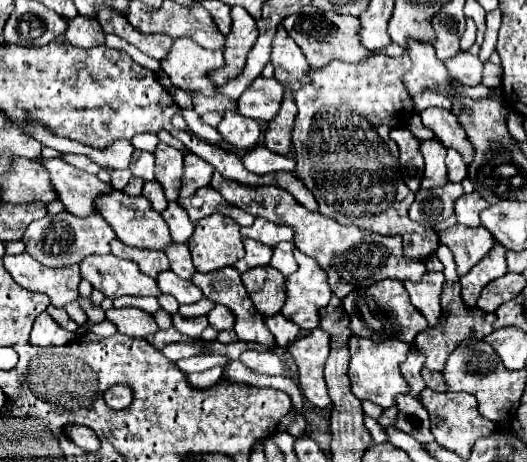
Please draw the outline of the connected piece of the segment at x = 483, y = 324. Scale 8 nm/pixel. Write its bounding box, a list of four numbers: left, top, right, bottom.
[411,244,495,372]

